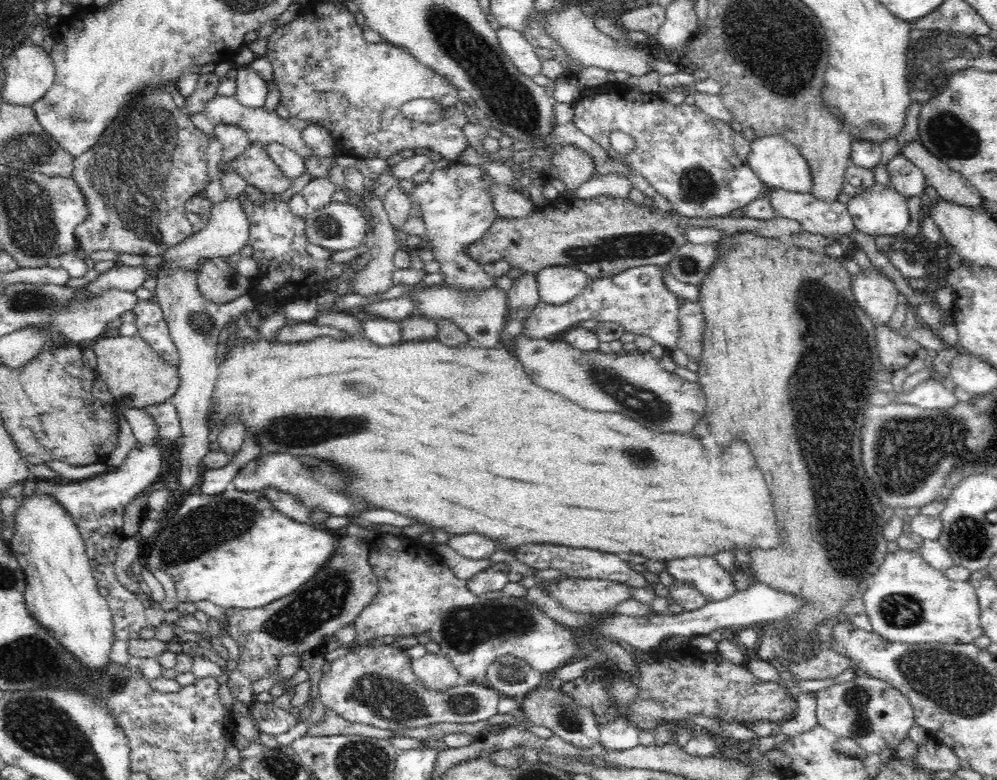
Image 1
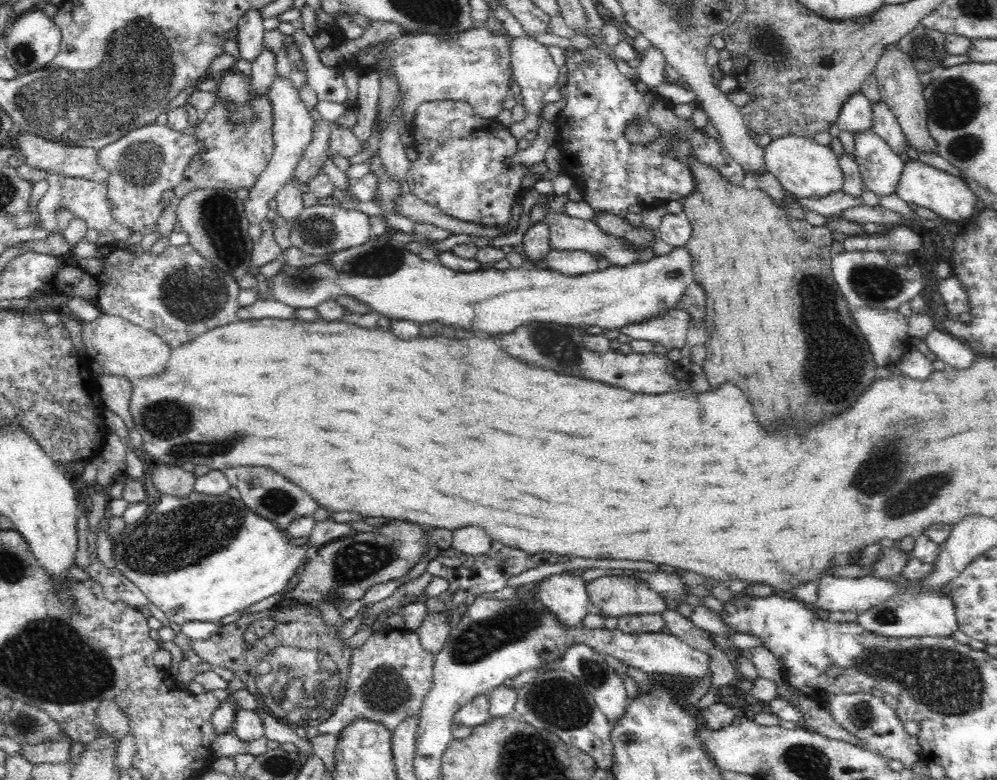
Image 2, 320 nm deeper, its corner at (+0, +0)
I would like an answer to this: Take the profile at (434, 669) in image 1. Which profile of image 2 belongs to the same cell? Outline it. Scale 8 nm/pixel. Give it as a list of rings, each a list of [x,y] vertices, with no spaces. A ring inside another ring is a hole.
[[[446,611],[429,612],[423,618],[416,632],[420,635],[420,643],[424,650],[436,656],[446,644],[450,634],[450,616]]]

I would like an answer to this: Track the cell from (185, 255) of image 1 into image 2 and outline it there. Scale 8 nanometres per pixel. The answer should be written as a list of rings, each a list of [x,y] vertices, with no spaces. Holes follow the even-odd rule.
[[[276,74],[267,95],[270,97],[272,115],[274,115],[274,124],[272,126],[274,152],[272,152],[268,166],[258,177],[252,188],[249,189],[250,195],[244,201],[244,213],[246,213],[250,224],[259,224],[266,218],[268,201],[274,200],[284,184],[293,176],[293,170],[302,158],[304,149],[312,140],[315,125],[315,120],[310,116],[310,109],[302,103],[299,90],[292,85],[290,76],[284,78]]]

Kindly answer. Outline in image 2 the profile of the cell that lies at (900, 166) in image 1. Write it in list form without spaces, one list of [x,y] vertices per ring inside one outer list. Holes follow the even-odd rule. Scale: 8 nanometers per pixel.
[[[882,99],[874,103],[872,108],[874,132],[876,132],[876,135],[880,136],[882,140],[885,140],[886,144],[890,145],[892,151],[899,156],[906,148],[907,138],[902,132],[900,123],[896,120],[896,115],[892,113],[890,107],[888,107]]]

